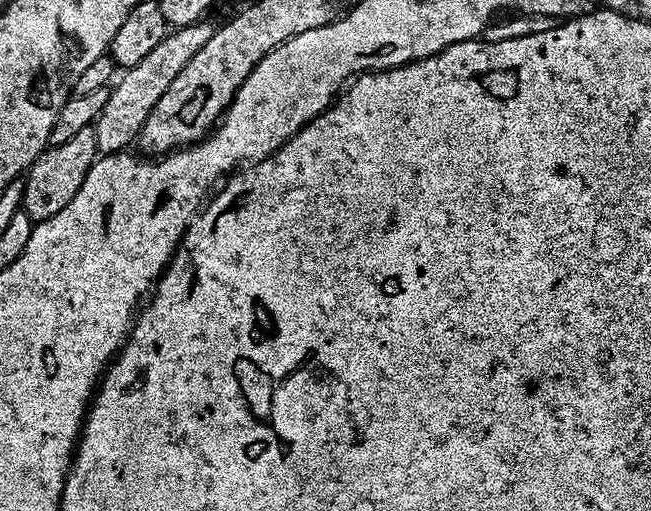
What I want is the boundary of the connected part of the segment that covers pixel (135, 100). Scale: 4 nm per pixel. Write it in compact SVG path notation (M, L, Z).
M201 18L184 28L169 31L160 39L158 46L154 46L154 50L150 50L150 54L142 58L142 62L127 69L121 75L124 77L111 85L108 100L94 121L96 146L101 153L123 152L129 147L127 144L131 140L133 143L137 139L140 127L144 125L145 118L148 117L158 98L165 93L166 86L170 86L170 82L178 76L178 70L182 70L182 66L186 66L186 62L190 62L190 58L194 58L194 54L198 54L198 50L202 50L206 42L210 42L216 30L215 23L211 24L208 18Z

